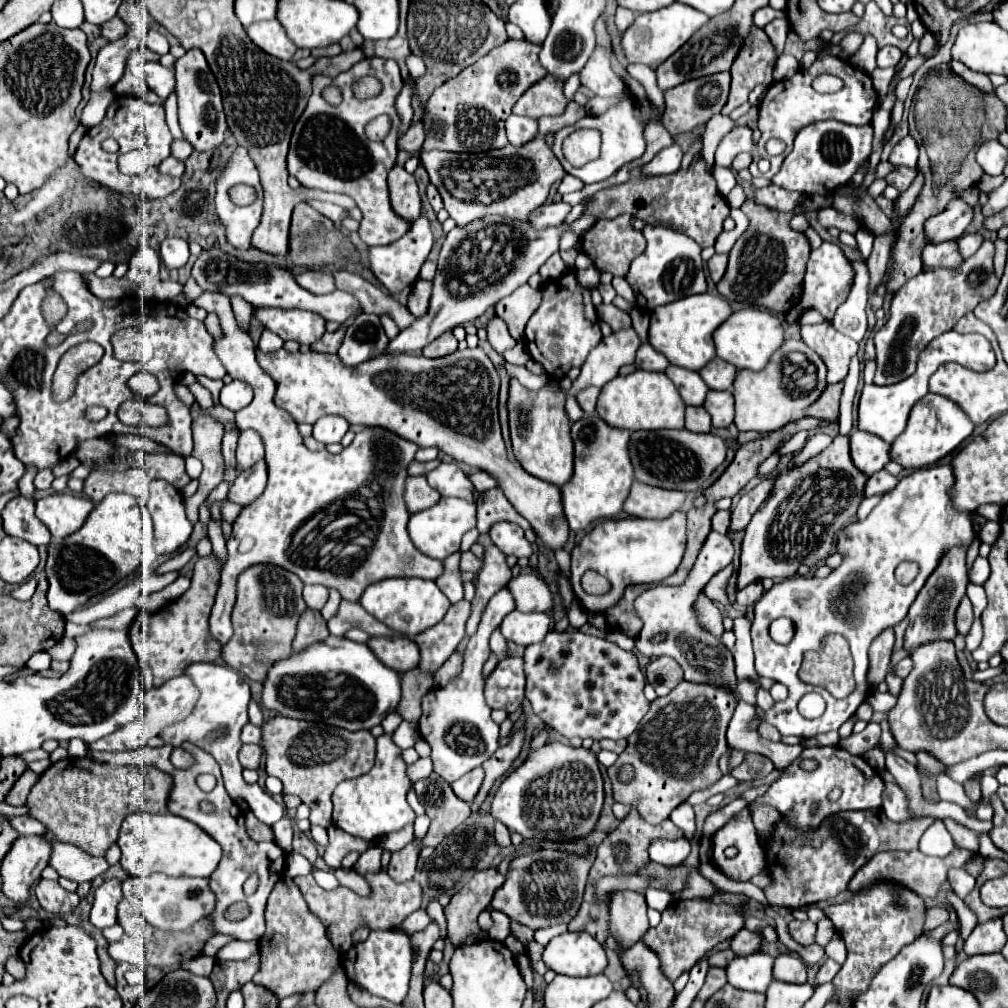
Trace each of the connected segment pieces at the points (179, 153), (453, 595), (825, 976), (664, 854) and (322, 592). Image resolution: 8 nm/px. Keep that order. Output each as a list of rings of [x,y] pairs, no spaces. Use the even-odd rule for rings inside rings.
[[[172,141],[172,155],[180,161],[186,161],[190,157],[190,153],[194,151],[194,147],[188,141]]]
[[[460,551],[450,555],[444,563],[446,563],[446,571],[440,579],[436,579],[436,585],[442,589],[442,593],[450,599],[450,603],[458,603],[464,597],[464,589],[462,589],[462,579],[458,577],[458,563],[460,563]]]
[[[826,959],[826,961],[824,961],[824,965],[820,967],[818,975],[816,975],[816,983],[818,983],[818,985],[822,985],[822,983],[832,981],[832,979],[834,979],[834,975],[836,975],[838,971],[840,971],[840,965],[838,965],[836,961],[832,961],[832,959]]]
[[[654,839],[650,843],[650,859],[666,865],[666,867],[676,867],[680,863],[684,863],[684,859],[690,853],[690,843],[688,839],[676,839],[676,841],[668,841],[668,839]]]
[[[310,585],[308,587],[308,607],[322,609],[328,601],[328,589],[324,585]]]

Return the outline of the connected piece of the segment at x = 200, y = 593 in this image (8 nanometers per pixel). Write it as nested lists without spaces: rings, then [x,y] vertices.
[[[214,555],[198,559],[190,589],[182,597],[164,605],[152,615],[150,639],[154,641],[154,649],[150,657],[150,667],[154,671],[154,687],[160,687],[168,679],[182,675],[184,669],[194,661],[212,661],[220,657],[222,647],[214,639],[210,639],[208,631],[208,615],[214,605],[218,577],[218,563]]]

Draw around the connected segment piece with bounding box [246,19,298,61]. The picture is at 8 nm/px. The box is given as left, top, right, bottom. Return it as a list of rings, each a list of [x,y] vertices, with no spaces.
[[[272,19],[272,21],[260,21],[260,23],[254,23],[246,29],[248,37],[262,49],[266,51],[268,55],[272,57],[278,57],[278,59],[284,59],[284,61],[290,61],[296,53],[296,45],[288,39],[284,27],[280,25],[280,21]]]

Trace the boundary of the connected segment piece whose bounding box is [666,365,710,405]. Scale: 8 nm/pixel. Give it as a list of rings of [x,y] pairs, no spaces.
[[[668,365],[666,375],[674,381],[678,393],[682,395],[686,405],[702,405],[706,395],[708,395],[708,387],[702,381],[702,377],[696,371],[678,367],[678,365]]]

